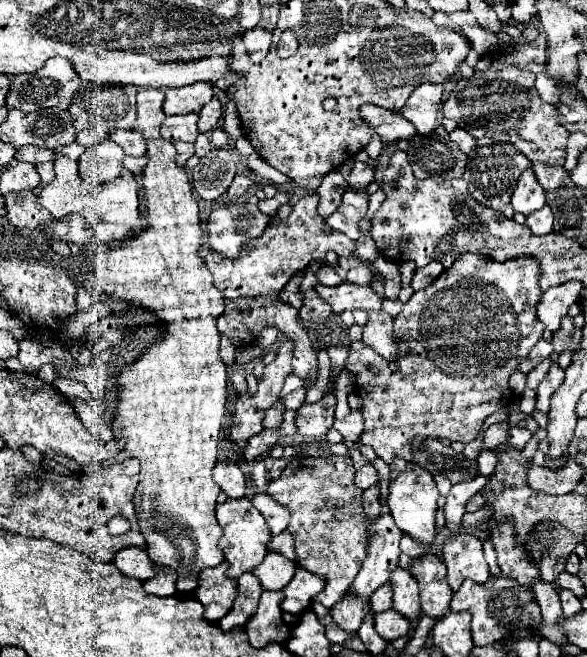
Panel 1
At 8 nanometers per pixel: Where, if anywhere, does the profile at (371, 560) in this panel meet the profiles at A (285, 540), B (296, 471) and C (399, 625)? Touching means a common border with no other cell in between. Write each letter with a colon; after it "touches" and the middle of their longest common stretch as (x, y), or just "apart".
A: apart
B: touches (363, 559)
C: apart

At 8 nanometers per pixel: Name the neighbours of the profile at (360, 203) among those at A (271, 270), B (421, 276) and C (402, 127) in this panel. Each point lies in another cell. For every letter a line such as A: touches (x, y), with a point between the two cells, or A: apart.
A: touches (343, 234)
B: apart
C: apart

